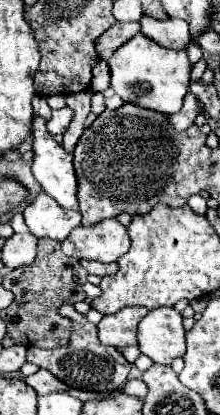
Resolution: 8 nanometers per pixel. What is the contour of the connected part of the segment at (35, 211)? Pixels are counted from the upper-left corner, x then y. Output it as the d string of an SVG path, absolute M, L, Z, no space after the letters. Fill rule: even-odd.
M41 193L33 203L25 207L25 223L29 231L41 239L49 237L55 241L67 239L71 229L81 223L79 211L63 211L49 195Z

